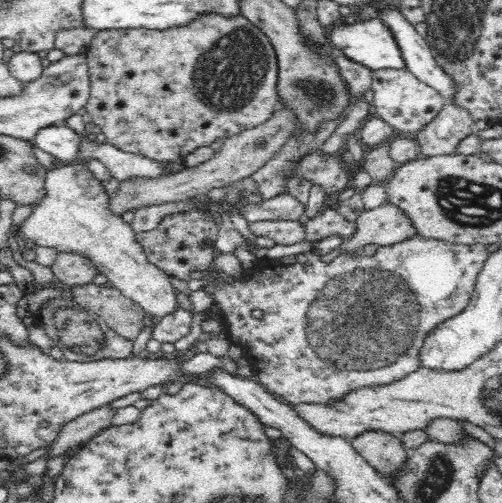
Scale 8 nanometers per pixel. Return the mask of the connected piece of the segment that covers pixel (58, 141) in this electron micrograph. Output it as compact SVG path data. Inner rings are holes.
M65 125L39 129L34 138L34 146L54 156L61 165L70 165L84 159L80 156L81 137Z

